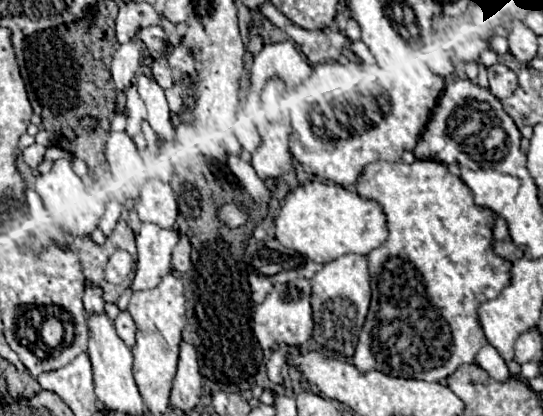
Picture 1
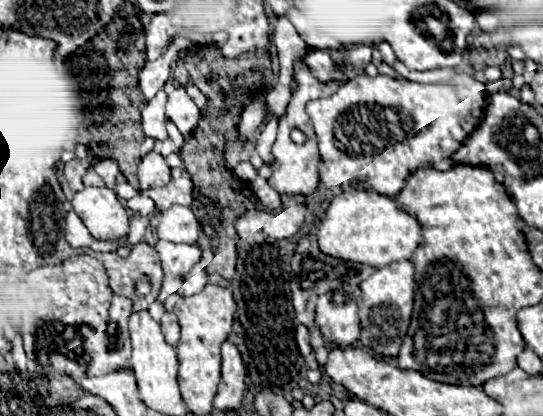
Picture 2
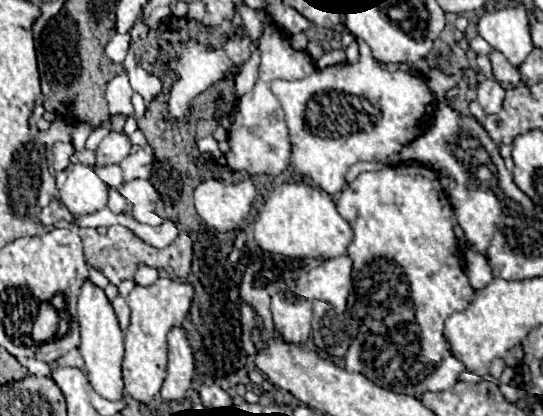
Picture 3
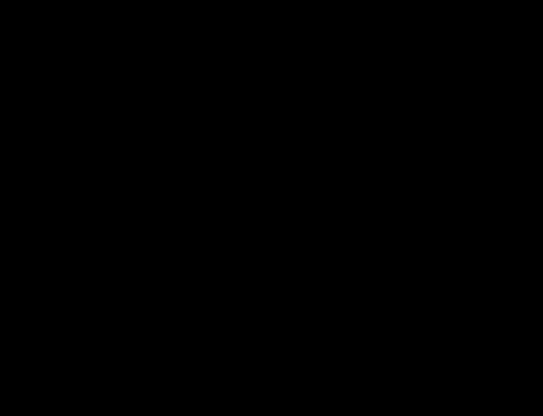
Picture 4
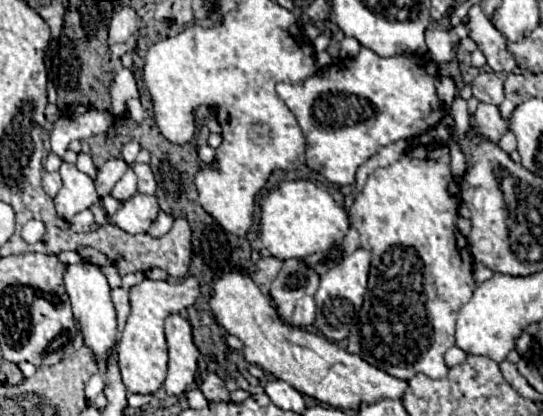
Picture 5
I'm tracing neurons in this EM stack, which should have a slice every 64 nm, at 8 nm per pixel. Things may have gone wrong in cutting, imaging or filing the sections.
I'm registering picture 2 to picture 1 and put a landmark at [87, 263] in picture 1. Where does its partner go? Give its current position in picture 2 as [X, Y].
[110, 283]

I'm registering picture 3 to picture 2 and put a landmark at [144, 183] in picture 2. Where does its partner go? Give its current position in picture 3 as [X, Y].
[108, 154]

